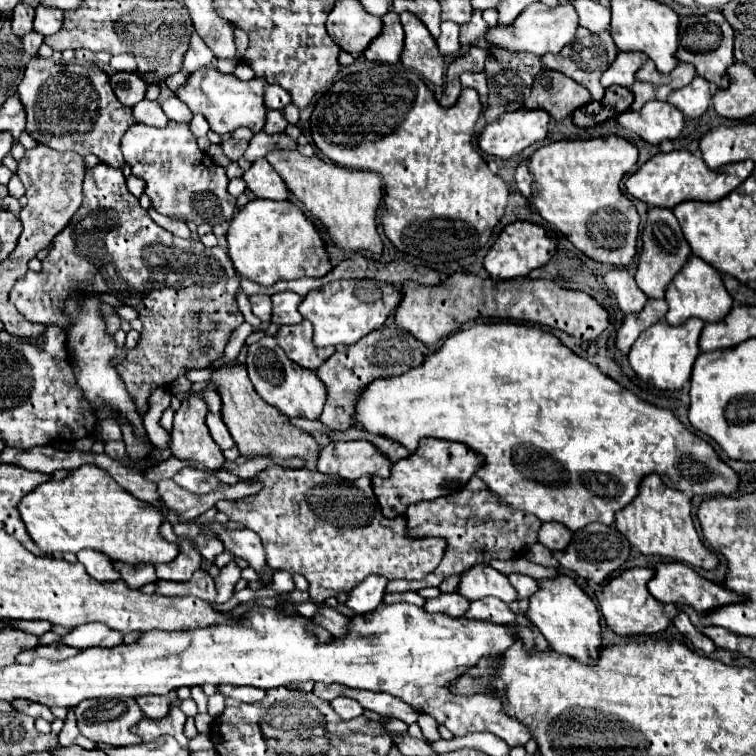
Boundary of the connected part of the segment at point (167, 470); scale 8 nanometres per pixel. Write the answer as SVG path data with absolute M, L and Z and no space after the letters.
M167 458L163 464L159 464L159 468L155 468L155 472L145 472L151 480L159 482L159 480L165 480L165 478L173 478L173 474L177 474L181 468L185 466L191 466L191 468L197 468L197 470L208 470L201 462L183 462L183 460L177 460L177 458Z

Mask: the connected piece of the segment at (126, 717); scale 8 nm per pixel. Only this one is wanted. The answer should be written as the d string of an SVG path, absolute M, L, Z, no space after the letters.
M123 698L109 710L95 710L97 706L87 706L89 702L81 702L75 706L77 726L83 736L93 740L95 744L105 746L133 746L143 740L131 732L131 726L141 720L143 712L139 710L135 698Z

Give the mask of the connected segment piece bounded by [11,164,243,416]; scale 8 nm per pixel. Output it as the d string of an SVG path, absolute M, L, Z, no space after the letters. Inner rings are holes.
M97 164L95 168L87 170L83 180L83 204L65 226L65 230L53 238L53 250L43 258L43 270L27 272L25 278L13 286L11 302L25 318L63 329L70 325L63 302L75 294L109 292L117 296L125 306L135 308L139 320L143 322L141 338L117 366L117 374L131 394L137 412L145 416L149 410L149 396L155 388L169 388L177 376L193 368L209 368L223 355L231 333L243 324L243 314L237 308L239 288L239 274L235 272L223 248L207 248L199 240L183 240L157 226L149 218L147 210L139 206L139 198L127 190L123 172L107 164ZM205 345L208 354L201 354L201 347Z

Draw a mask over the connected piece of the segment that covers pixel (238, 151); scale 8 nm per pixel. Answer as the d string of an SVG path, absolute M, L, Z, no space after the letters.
M229 138L229 140L225 140L225 142L221 144L221 148L223 148L223 152L225 152L225 156L227 156L227 158L237 160L237 158L239 158L239 156L243 156L243 152L247 150L247 140Z

